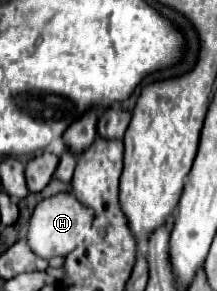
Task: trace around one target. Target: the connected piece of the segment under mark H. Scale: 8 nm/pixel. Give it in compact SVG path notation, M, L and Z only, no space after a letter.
M57 193L53 197L47 197L39 201L33 211L29 233L27 233L29 245L39 257L45 257L45 259L51 259L55 255L67 255L77 245L83 243L85 233L91 229L93 219L95 219L95 211L83 205L73 193Z

